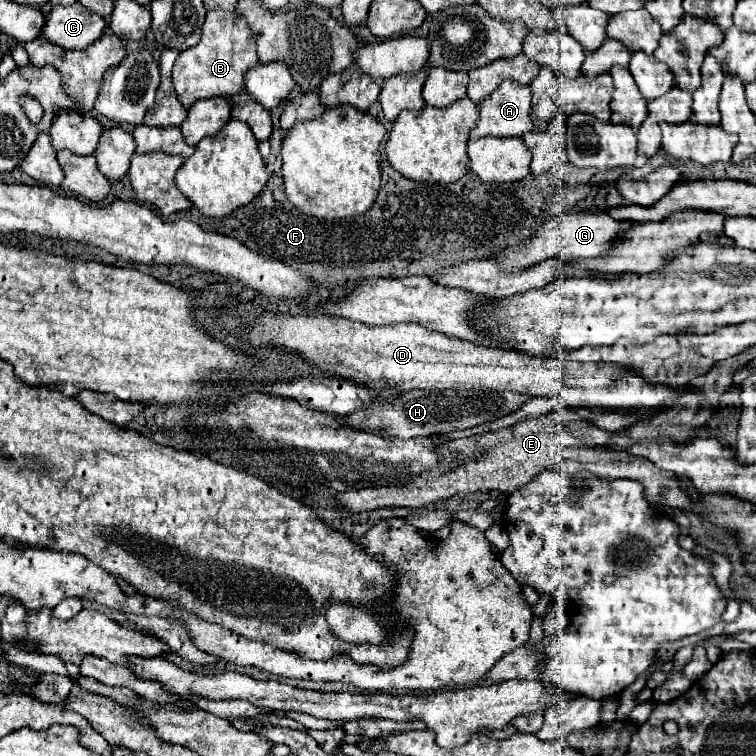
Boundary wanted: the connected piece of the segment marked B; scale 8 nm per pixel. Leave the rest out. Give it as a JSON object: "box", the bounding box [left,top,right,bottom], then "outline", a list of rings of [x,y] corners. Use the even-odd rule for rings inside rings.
{"box":[173,11,259,109],"outline":[[[209,11],[203,37],[197,47],[181,51],[175,67],[173,67],[173,87],[177,91],[179,101],[189,109],[199,99],[209,97],[233,97],[243,91],[243,75],[247,69],[259,63],[255,51],[255,37],[249,29],[245,17],[237,11]]]}

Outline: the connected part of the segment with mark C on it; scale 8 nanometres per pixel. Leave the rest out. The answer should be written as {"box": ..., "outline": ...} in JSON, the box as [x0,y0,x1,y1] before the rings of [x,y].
{"box":[43,3,107,49],"outline":[[[73,3],[67,7],[55,5],[51,9],[51,13],[47,15],[47,23],[43,27],[43,37],[63,49],[87,49],[93,41],[97,41],[105,33],[105,29],[107,29],[107,21],[99,15],[93,15],[81,3]]]}

